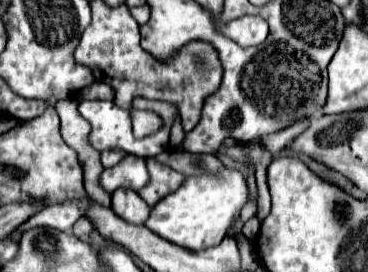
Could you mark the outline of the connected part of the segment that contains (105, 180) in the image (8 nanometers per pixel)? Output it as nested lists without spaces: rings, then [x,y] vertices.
[[[124,156],[124,160],[112,168],[106,168],[100,176],[100,184],[106,192],[116,188],[132,188],[140,190],[148,182],[148,170],[144,160],[136,160],[136,156]]]

